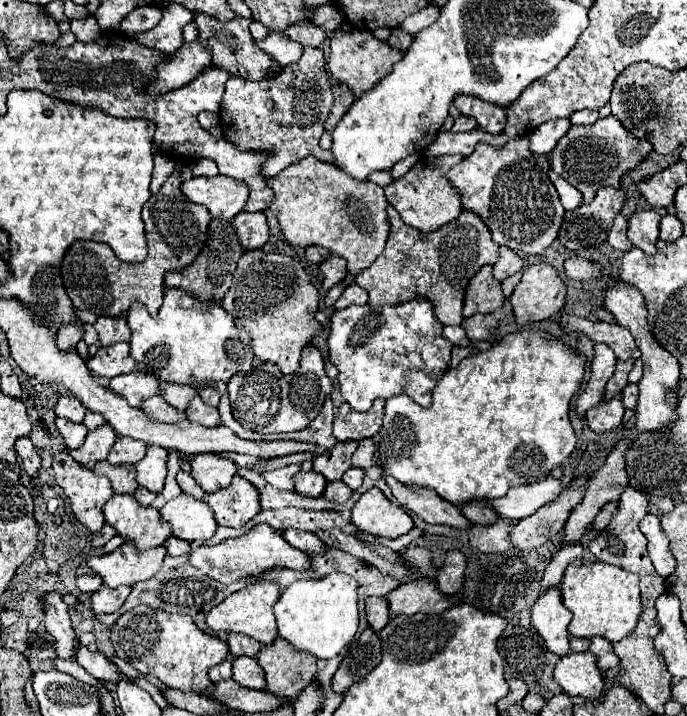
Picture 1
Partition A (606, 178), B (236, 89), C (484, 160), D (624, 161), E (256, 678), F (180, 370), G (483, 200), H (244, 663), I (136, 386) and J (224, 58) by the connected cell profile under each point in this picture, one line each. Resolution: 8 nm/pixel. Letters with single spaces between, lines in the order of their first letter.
A D
B
C G
E H
F
I
J

